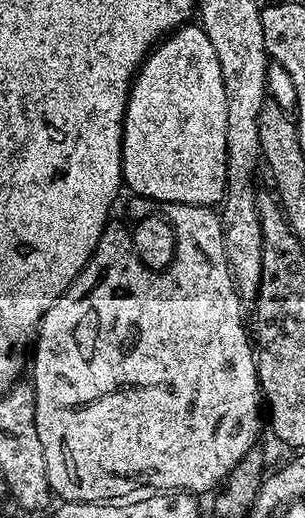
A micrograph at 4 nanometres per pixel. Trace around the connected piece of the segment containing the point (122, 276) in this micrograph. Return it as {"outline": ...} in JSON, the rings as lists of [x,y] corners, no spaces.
{"outline":[[[191,203],[173,204],[172,211],[175,253],[166,270],[154,271],[145,267],[134,251],[131,228],[127,224],[125,227],[122,223],[111,221],[106,224],[86,268],[70,282],[70,288],[62,292],[38,324],[36,346],[32,351],[36,433],[40,433],[40,445],[44,445],[44,461],[48,461],[51,492],[55,496],[62,495],[58,497],[63,500],[100,501],[124,497],[124,493],[132,493],[141,487],[153,487],[156,491],[213,492],[229,475],[231,469],[257,444],[254,442],[258,439],[258,403],[260,407],[258,364],[247,320],[246,323],[242,320],[244,304],[238,290],[234,288],[234,278],[228,265],[222,216],[214,207],[197,207]]]}

